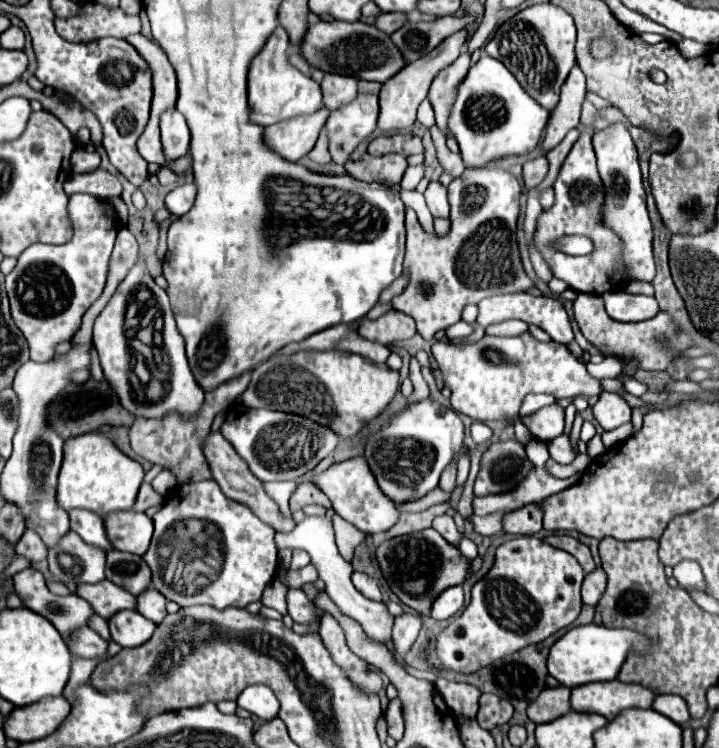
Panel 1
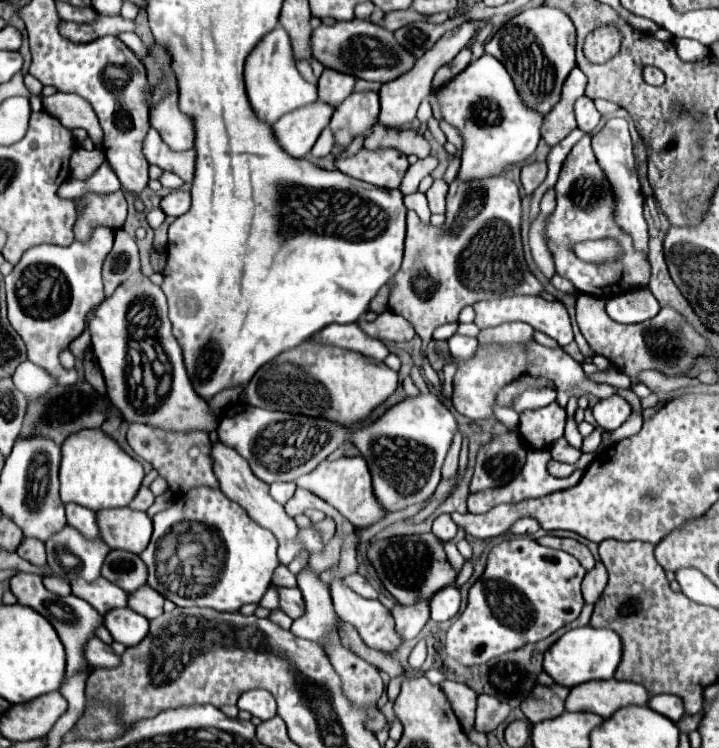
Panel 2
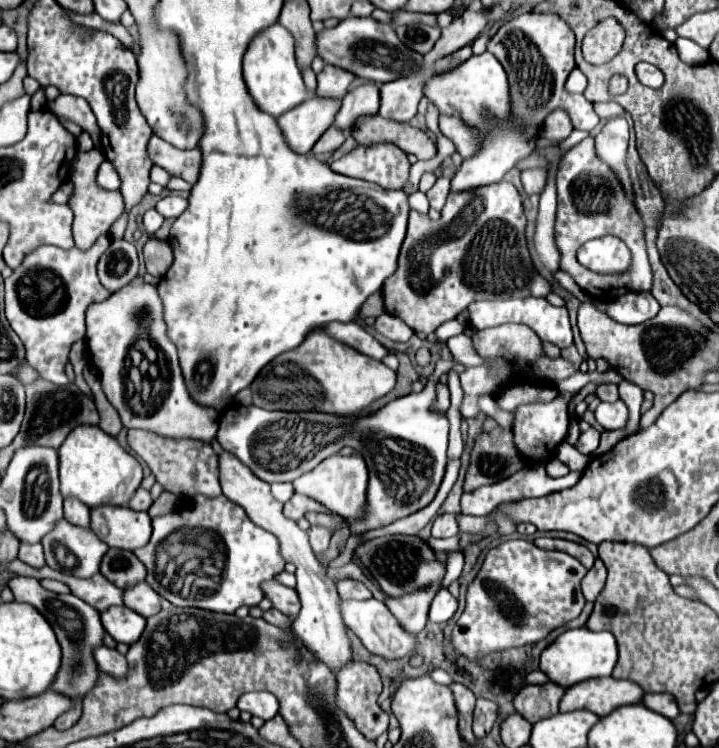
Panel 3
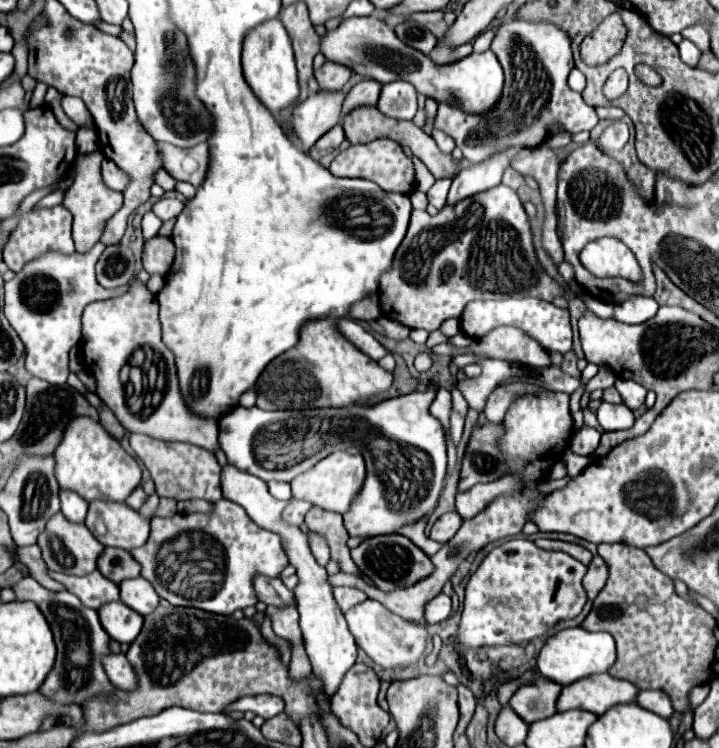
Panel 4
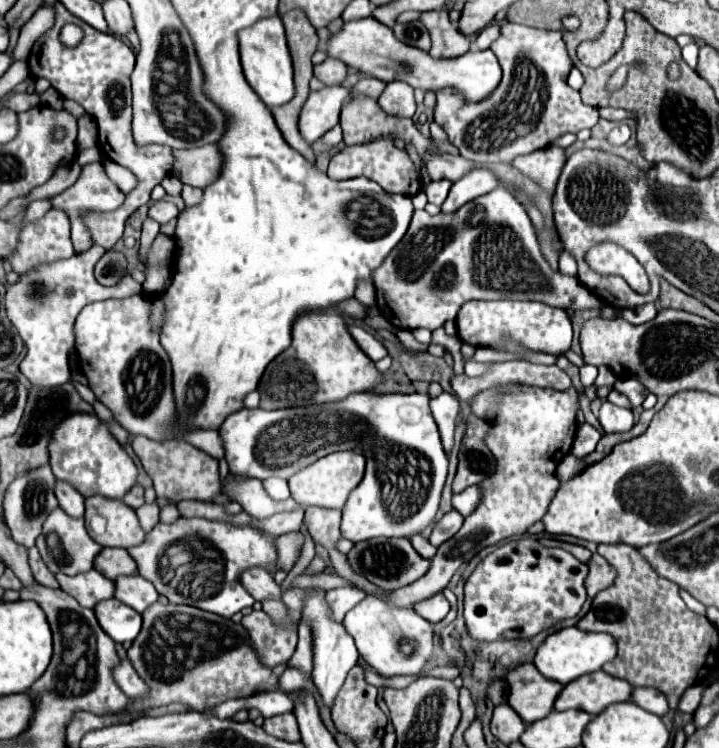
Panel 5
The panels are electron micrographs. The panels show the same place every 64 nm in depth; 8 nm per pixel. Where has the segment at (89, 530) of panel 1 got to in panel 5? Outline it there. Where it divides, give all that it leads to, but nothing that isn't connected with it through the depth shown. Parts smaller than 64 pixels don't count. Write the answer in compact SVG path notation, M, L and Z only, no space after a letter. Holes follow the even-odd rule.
M56 480L54 492L56 492L56 498L58 498L60 508L66 514L70 514L74 518L84 516L84 496L80 496L80 492L76 492L76 488L72 488L72 486Z

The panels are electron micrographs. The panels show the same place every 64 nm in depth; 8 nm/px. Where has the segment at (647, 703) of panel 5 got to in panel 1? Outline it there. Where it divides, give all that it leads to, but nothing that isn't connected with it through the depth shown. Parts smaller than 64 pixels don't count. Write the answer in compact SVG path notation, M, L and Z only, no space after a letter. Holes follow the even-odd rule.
M660 694L660 696L656 696L652 708L654 708L656 712L668 716L668 718L674 720L676 724L684 724L684 722L690 718L684 698L674 696L674 694Z

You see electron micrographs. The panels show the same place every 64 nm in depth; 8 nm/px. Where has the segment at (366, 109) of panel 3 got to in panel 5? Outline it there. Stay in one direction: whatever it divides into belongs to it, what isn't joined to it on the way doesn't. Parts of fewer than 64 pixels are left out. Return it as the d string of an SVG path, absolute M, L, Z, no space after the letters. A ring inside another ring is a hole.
M366 76L352 88L352 94L364 94L370 98L378 98L384 92L384 88L386 88L386 82L372 78L372 76Z

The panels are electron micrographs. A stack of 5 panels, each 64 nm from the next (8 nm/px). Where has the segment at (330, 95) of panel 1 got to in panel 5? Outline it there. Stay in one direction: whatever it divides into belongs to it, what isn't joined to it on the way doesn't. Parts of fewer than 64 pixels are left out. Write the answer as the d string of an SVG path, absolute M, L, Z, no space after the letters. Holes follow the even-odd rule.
M330 56L322 64L314 66L314 76L328 86L342 84L346 74L348 74L348 66L342 60L332 60Z

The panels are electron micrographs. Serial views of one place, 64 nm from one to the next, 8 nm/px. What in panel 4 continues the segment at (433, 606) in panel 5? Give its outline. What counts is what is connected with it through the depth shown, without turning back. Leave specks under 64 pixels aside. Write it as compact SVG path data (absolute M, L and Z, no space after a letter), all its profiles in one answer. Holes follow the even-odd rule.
M438 594L434 600L430 600L424 608L424 620L428 624L444 622L452 612L452 600L446 594Z

